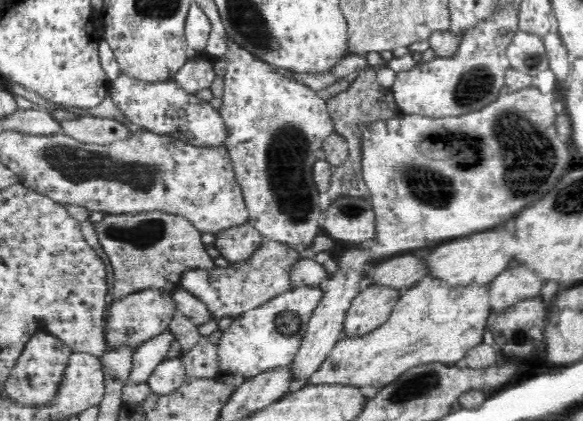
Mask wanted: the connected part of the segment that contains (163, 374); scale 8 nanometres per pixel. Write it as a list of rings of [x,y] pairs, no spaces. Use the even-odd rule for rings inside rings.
[[[182,355],[177,358],[165,358],[150,375],[146,383],[151,393],[168,395],[176,391],[187,379]]]

